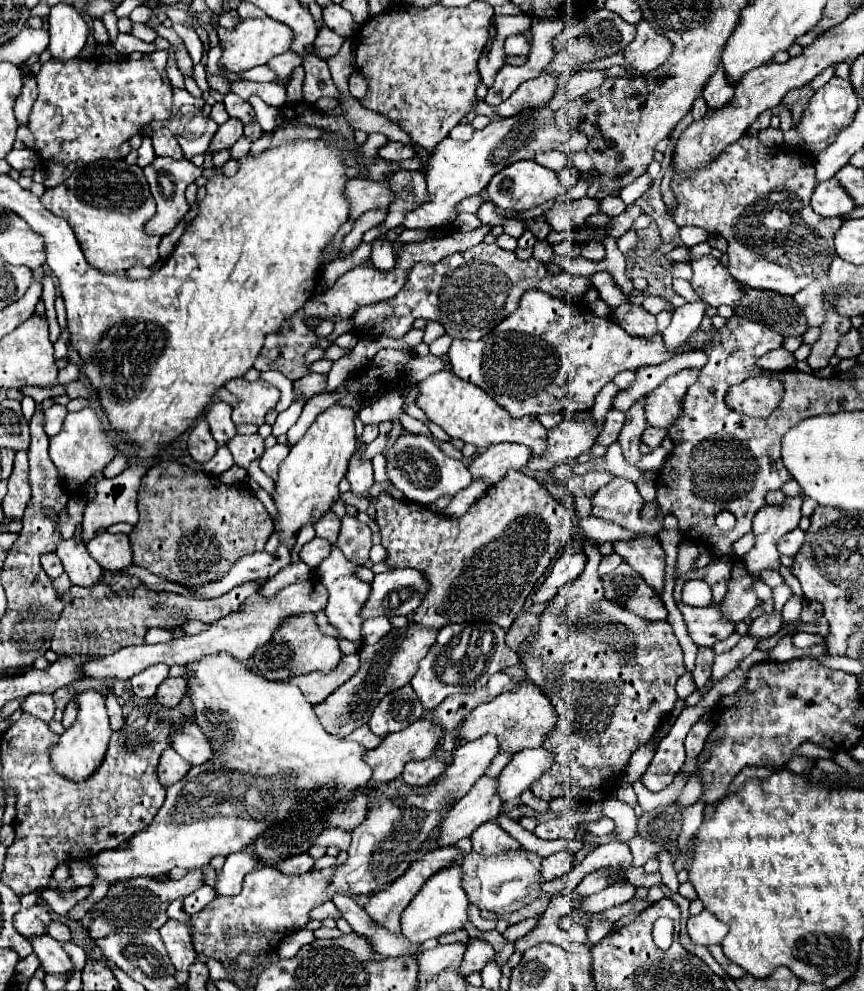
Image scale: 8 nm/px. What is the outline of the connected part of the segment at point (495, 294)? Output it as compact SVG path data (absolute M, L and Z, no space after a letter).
M480 243L464 253L444 257L438 263L414 263L406 277L406 287L400 289L396 297L360 307L354 313L356 333L364 337L404 337L412 329L414 319L422 317L444 323L444 329L450 337L478 341L488 331L492 331L494 325L514 313L520 297L530 289L540 289L556 299L574 299L582 297L590 289L590 279L574 277L570 273L552 277L546 265L534 257L520 261L512 251L500 249L496 243Z

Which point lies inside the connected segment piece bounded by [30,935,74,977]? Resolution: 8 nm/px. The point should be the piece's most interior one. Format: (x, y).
(54, 960)

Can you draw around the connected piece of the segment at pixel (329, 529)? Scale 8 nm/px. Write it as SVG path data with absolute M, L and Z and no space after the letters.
M328 511L318 521L314 521L314 529L318 537L324 537L330 543L336 543L340 533L340 519L334 515L334 511Z

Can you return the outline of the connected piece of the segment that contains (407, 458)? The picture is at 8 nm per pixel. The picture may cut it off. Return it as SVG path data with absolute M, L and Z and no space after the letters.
M404 435L398 437L388 457L388 477L406 493L406 497L418 505L430 505L442 495L456 495L472 483L472 475L464 461L446 457L428 437L424 435Z

